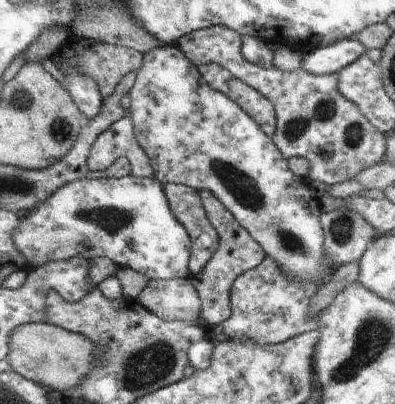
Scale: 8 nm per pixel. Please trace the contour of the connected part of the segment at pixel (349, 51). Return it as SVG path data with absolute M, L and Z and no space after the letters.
M357 40L339 42L306 50L303 53L303 70L310 74L336 74L365 54L365 46Z

